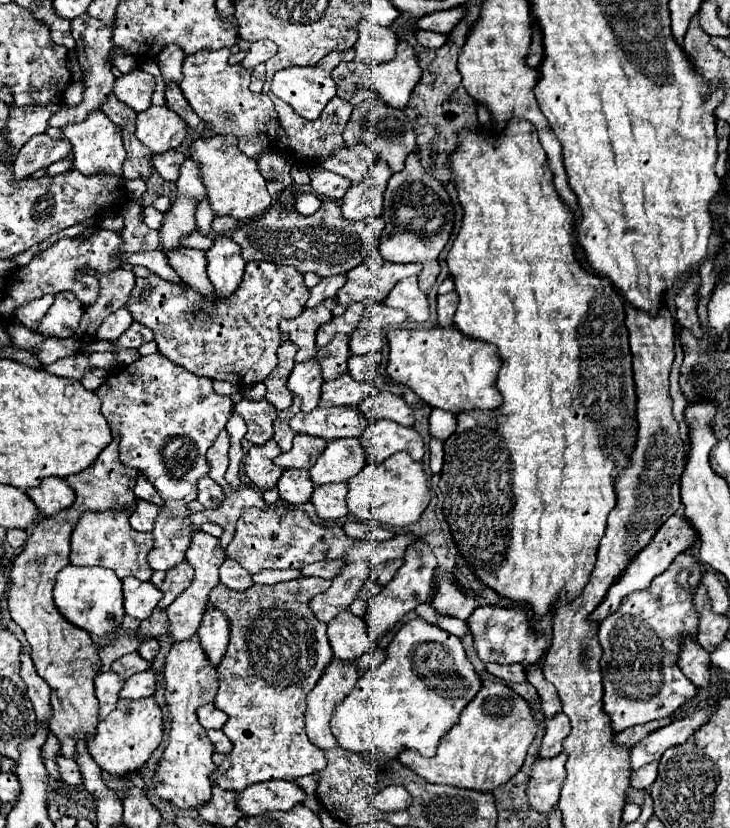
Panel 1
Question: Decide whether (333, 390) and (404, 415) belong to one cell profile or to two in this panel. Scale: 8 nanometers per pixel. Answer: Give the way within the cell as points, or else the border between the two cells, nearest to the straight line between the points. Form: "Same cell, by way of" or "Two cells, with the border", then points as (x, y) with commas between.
Two cells, with the border (358, 406), (358, 404), (365, 397), (378, 393), (379, 388)

